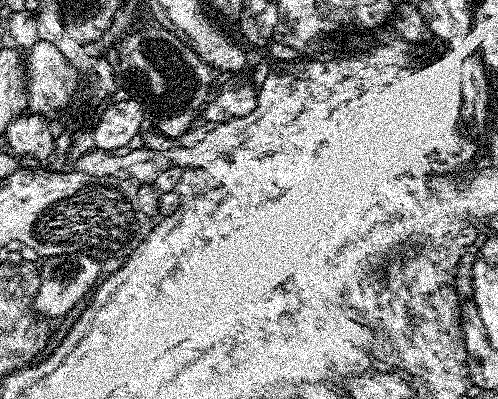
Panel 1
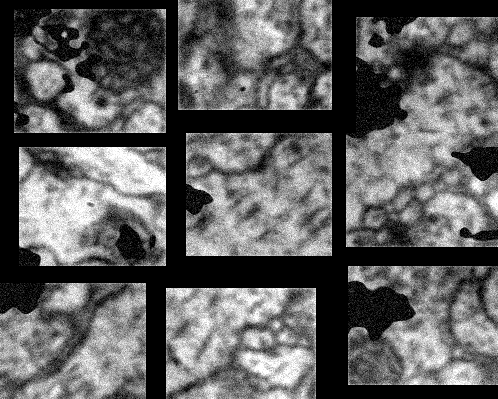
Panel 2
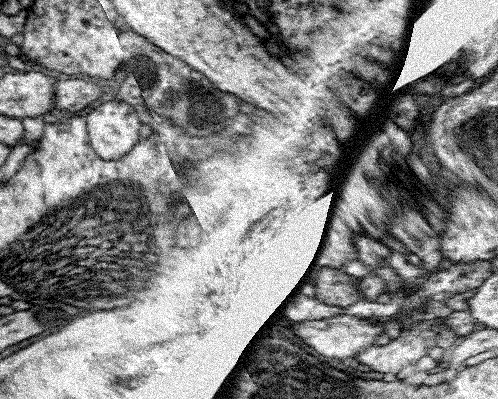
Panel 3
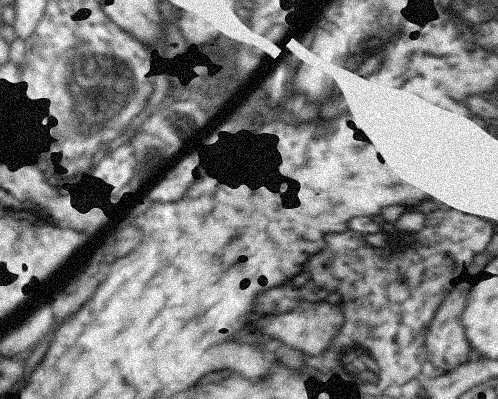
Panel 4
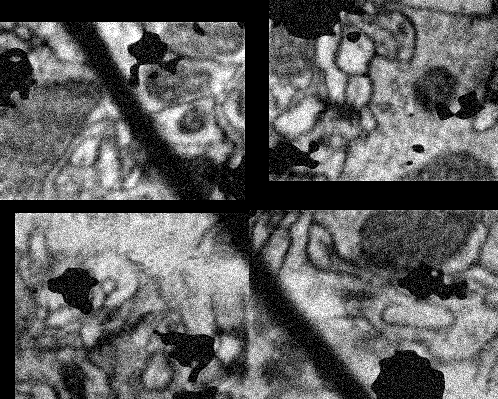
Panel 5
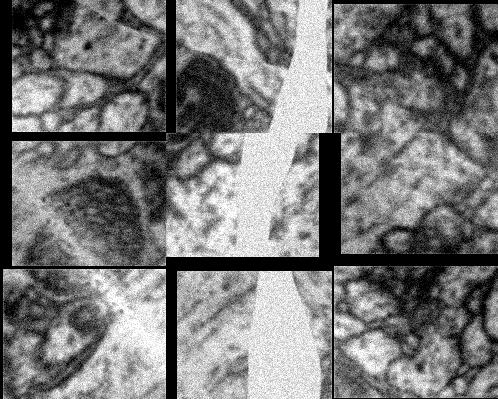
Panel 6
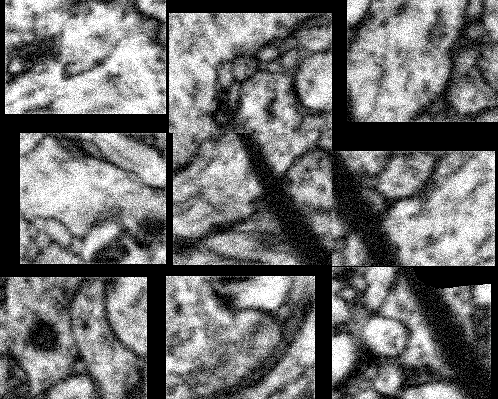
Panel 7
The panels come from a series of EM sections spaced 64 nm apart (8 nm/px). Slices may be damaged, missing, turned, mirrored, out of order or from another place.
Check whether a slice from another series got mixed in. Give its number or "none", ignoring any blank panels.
5

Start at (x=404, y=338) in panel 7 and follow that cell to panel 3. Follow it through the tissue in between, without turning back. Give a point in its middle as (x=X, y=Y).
(x=72, y=95)

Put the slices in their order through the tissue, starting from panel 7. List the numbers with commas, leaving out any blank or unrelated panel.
7, 2, 4, 1, 6, 3

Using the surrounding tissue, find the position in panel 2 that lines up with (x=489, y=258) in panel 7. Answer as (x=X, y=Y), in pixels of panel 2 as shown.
(x=376, y=177)

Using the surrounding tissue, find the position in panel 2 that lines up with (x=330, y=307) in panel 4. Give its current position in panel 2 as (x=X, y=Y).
(x=307, y=351)

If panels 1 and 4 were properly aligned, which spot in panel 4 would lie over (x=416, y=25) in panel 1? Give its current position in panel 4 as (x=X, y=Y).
(x=443, y=2)

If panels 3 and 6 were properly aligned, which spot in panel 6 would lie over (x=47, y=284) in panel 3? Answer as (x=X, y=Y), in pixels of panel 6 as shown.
(x=67, y=277)

